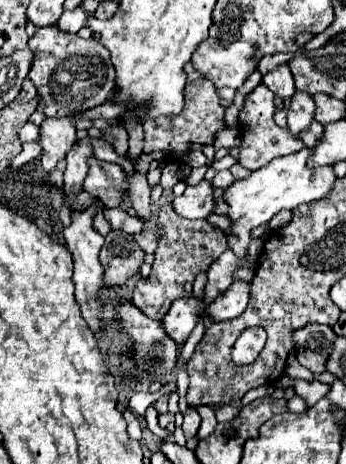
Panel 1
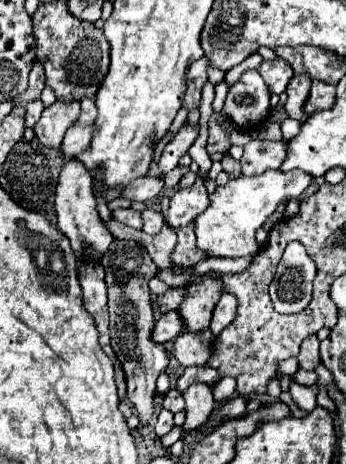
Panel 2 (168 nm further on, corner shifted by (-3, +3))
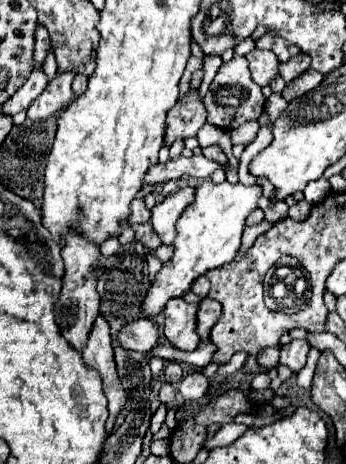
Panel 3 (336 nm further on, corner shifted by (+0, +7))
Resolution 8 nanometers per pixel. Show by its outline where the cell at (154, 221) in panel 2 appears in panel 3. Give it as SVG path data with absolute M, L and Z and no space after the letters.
M150 222L136 224L136 226L132 226L132 228L134 228L134 232L136 232L136 240L142 242L148 250L154 250L154 248L158 248L158 246L162 244L162 242L160 242L160 236L154 232L154 228L152 228Z

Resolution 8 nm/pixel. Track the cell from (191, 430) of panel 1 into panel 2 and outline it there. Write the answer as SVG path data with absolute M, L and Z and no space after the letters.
M191 384L183 392L183 398L185 398L185 414L187 414L187 420L183 424L181 440L187 436L187 432L199 428L209 418L211 410L215 406L211 388L207 384Z

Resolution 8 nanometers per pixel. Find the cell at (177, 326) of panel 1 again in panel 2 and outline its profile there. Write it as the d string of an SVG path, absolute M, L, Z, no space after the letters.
M171 310L155 322L151 338L155 340L155 344L165 344L169 340L175 340L181 332L183 332L183 320L177 310Z

